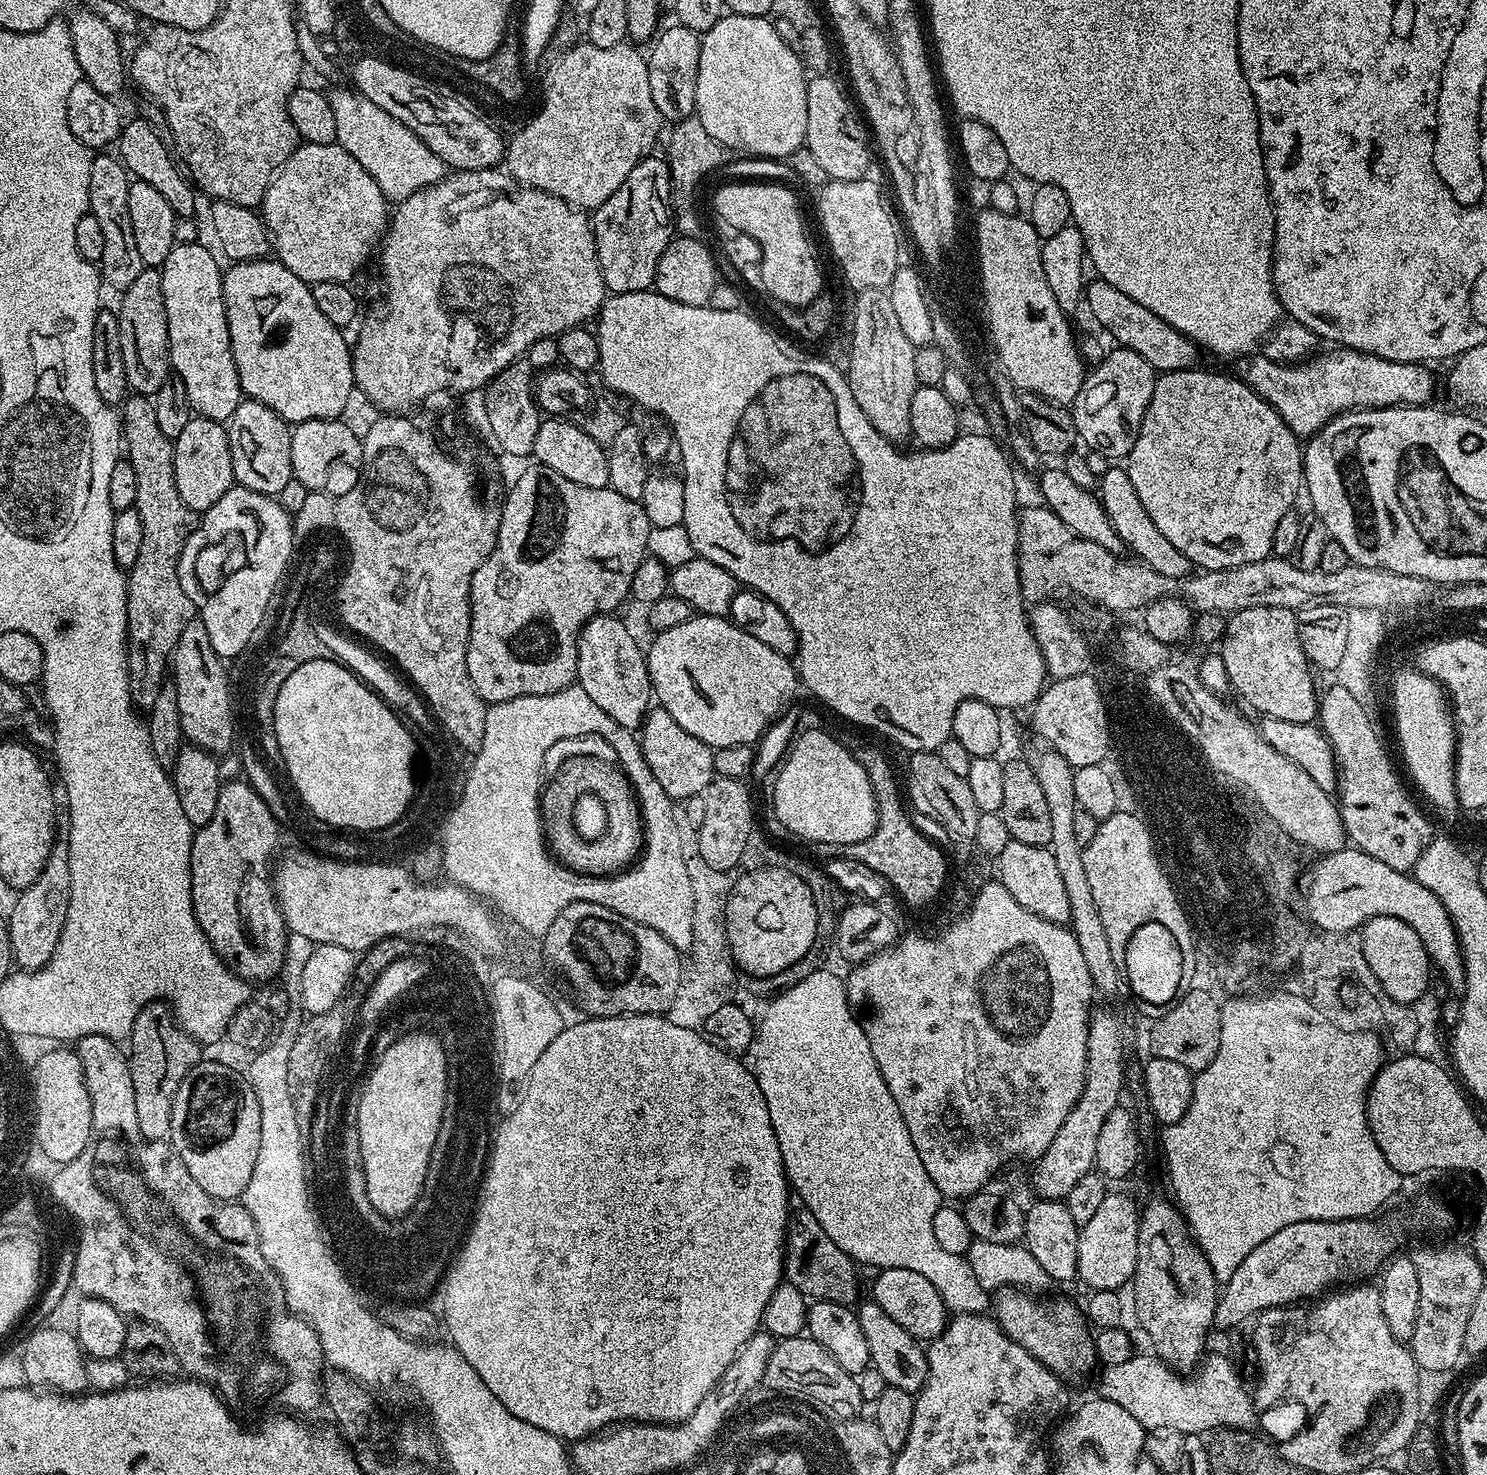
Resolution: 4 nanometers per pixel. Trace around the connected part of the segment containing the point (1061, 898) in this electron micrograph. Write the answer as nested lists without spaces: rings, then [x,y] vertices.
[[[1012,839],[1002,849],[1002,854],[994,858],[994,864],[1000,871],[999,883],[1004,884],[1010,894],[1014,894],[1014,902],[1018,902],[1018,906],[1026,906],[1030,914],[1038,914],[1038,918],[1046,918],[1055,924],[1067,925],[1071,921],[1070,897],[1062,882],[1062,870],[1047,847],[1026,846],[1026,842]]]

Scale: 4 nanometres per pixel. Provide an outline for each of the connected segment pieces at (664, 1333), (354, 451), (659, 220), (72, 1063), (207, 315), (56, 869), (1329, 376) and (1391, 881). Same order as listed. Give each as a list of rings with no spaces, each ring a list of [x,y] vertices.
[[[623,1015],[595,1018],[582,1018],[577,1024],[569,1023],[546,1046],[542,1058],[535,1063],[533,1073],[533,1088],[528,1088],[527,1101],[518,1113],[518,1118],[510,1121],[510,1126],[502,1129],[500,1141],[496,1143],[496,1161],[493,1163],[487,1185],[483,1190],[483,1203],[480,1203],[479,1219],[470,1220],[468,1237],[464,1245],[459,1245],[459,1264],[452,1280],[448,1280],[448,1321],[454,1322],[454,1338],[452,1347],[474,1366],[478,1378],[490,1386],[490,1394],[514,1414],[514,1418],[522,1418],[522,1422],[530,1422],[530,1426],[538,1426],[538,1430],[546,1430],[565,1442],[583,1440],[589,1436],[603,1432],[609,1426],[625,1422],[638,1424],[670,1424],[683,1425],[698,1410],[698,1402],[706,1398],[706,1394],[714,1391],[720,1383],[722,1374],[730,1362],[742,1350],[742,1346],[754,1333],[761,1331],[766,1302],[774,1294],[774,1290],[782,1283],[784,1274],[784,1246],[788,1231],[788,1213],[790,1203],[790,1185],[784,1175],[784,1163],[778,1146],[778,1138],[774,1134],[774,1126],[770,1122],[770,1110],[766,1110],[766,1098],[762,1098],[762,1090],[756,1081],[755,1071],[743,1063],[741,1057],[725,1052],[719,1044],[713,1042],[707,1035],[694,1028],[674,1026],[667,1015]]]
[[[343,419],[335,420],[307,420],[292,428],[292,441],[290,442],[290,462],[292,463],[292,475],[298,482],[302,482],[302,486],[306,486],[309,492],[321,492],[322,494],[330,494],[331,496],[341,496],[350,490],[354,490],[354,486],[360,480],[360,471],[364,469],[364,445],[361,437],[356,436],[356,432],[348,424],[343,424]]]
[[[656,154],[645,155],[644,159],[630,170],[626,182],[602,202],[600,208],[595,209],[591,217],[592,233],[596,239],[598,262],[602,270],[605,289],[612,294],[630,294],[631,292],[647,292],[655,285],[658,258],[666,250],[666,246],[674,239],[674,209],[670,203],[672,199],[672,183],[667,159],[656,157]]]
[[[68,1049],[65,1053],[55,1053],[49,1061],[40,1065],[39,1102],[41,1137],[38,1140],[41,1145],[44,1145],[42,1155],[53,1165],[68,1164],[74,1158],[78,1158],[78,1154],[82,1154],[92,1129],[92,1103],[90,1102],[87,1083],[84,1080],[82,1062],[79,1060],[79,1054],[76,1050]]]
[[[203,243],[195,244],[175,244],[170,250],[170,254],[166,258],[166,262],[161,264],[160,277],[162,278],[162,298],[166,302],[166,322],[168,323],[168,349],[170,350],[170,358],[172,359],[171,371],[182,378],[182,383],[186,385],[186,394],[190,397],[190,406],[193,413],[198,416],[205,416],[211,420],[226,422],[234,414],[234,410],[238,410],[242,399],[240,390],[240,379],[238,378],[238,370],[234,366],[234,354],[230,346],[230,330],[226,322],[226,310],[224,309],[224,295],[222,294],[222,286],[224,278],[222,275],[222,267],[216,261],[217,253],[211,252],[208,248],[203,248]]]
[[[53,781],[51,798],[54,801],[54,820],[56,839],[53,840],[51,856],[38,879],[23,889],[12,904],[12,913],[6,916],[8,933],[12,943],[12,959],[20,970],[35,970],[42,967],[54,954],[68,917],[70,906],[70,864],[69,838],[71,825],[70,794],[67,793],[64,781]]]
[[[1336,346],[1333,352],[1321,351],[1311,358],[1301,360],[1299,364],[1279,364],[1262,354],[1252,354],[1247,358],[1235,361],[1235,375],[1254,389],[1290,426],[1290,430],[1298,438],[1313,436],[1319,428],[1326,426],[1336,416],[1344,412],[1355,412],[1357,408],[1398,408],[1401,406],[1424,406],[1436,392],[1436,380],[1432,377],[1431,367],[1423,363],[1407,364],[1406,362],[1390,362],[1386,358],[1371,356],[1365,352],[1356,352],[1352,348]]]
[[[1355,846],[1342,847],[1337,852],[1321,855],[1317,860],[1320,861],[1304,876],[1304,889],[1300,894],[1298,892],[1309,925],[1324,934],[1341,934],[1353,931],[1352,912],[1398,918],[1418,934],[1431,967],[1435,971],[1437,968],[1450,983],[1463,985],[1464,954],[1460,950],[1460,938],[1450,914],[1446,914],[1446,906],[1442,906],[1434,890],[1426,890],[1415,875],[1394,870],[1394,866],[1370,858],[1370,854]]]

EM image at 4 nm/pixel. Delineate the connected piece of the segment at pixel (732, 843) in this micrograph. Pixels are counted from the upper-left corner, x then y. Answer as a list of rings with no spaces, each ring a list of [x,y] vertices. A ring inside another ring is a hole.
[[[716,776],[706,786],[703,798],[706,802],[706,815],[699,828],[700,856],[714,870],[730,870],[742,858],[754,823],[752,823],[752,792],[742,780]]]

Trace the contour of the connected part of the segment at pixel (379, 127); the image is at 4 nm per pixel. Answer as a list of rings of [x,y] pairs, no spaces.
[[[333,87],[327,93],[328,101],[334,106],[334,119],[338,126],[336,143],[361,163],[382,190],[388,202],[399,202],[410,198],[418,190],[444,179],[446,165],[414,130],[402,126],[398,118],[390,118],[382,106],[374,106],[370,98],[359,92]]]

